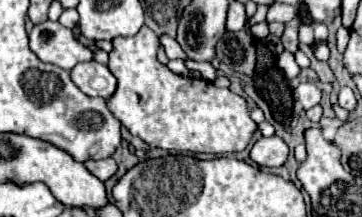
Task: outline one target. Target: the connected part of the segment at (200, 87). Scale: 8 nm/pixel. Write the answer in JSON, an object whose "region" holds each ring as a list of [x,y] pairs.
{"region":[[[146,25],[132,37],[114,39],[108,69],[118,79],[118,89],[108,99],[114,117],[136,137],[150,147],[166,151],[190,151],[228,155],[244,151],[258,129],[250,117],[250,107],[244,97],[230,89],[218,89],[210,81],[190,79],[172,73],[156,59],[160,45],[158,35]]]}

